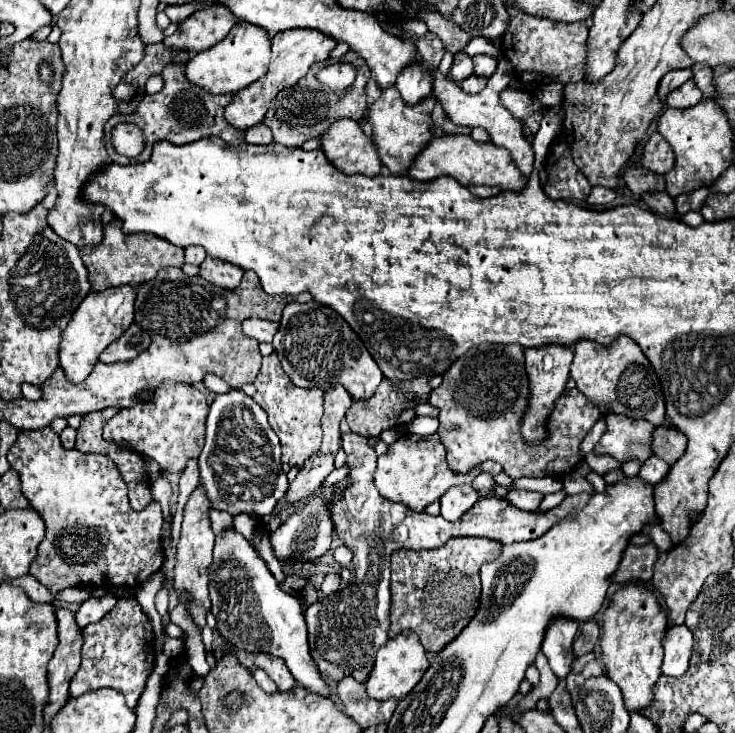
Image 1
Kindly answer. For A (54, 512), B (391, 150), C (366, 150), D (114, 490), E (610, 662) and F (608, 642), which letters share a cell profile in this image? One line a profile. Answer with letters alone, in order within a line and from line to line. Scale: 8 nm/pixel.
A D
B
C
E F

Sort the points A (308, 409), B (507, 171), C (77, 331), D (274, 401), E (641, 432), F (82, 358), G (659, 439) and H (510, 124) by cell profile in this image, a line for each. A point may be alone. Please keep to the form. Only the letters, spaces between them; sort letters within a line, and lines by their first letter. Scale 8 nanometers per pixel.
A D
B
C F
E
G
H

